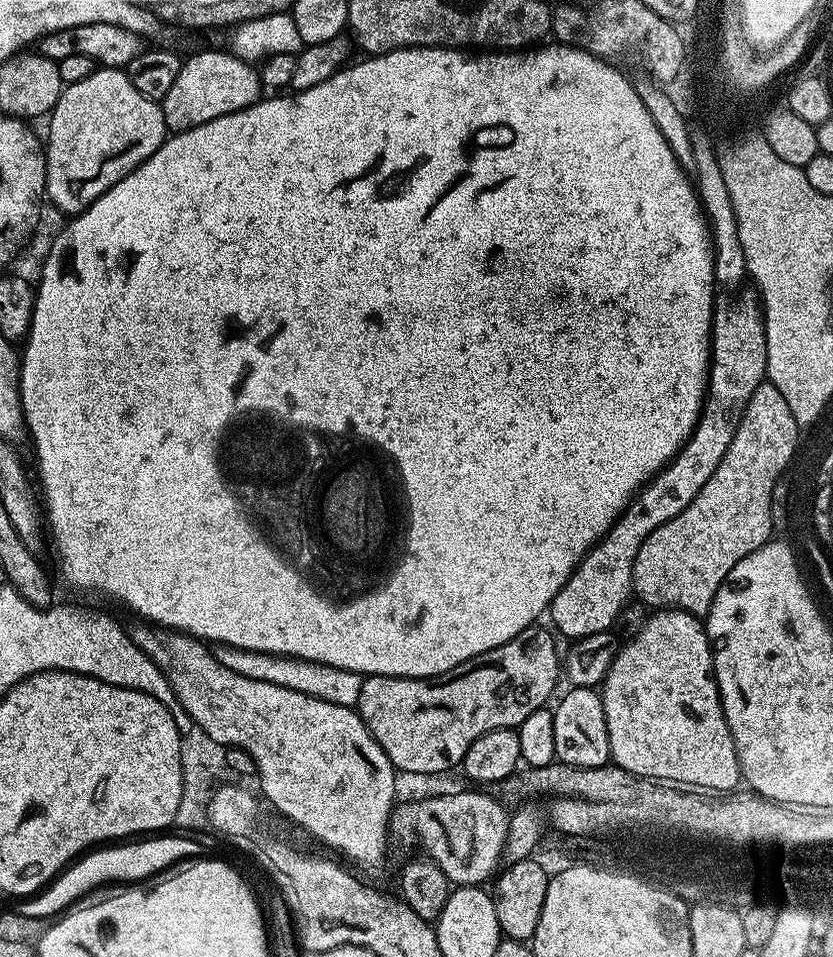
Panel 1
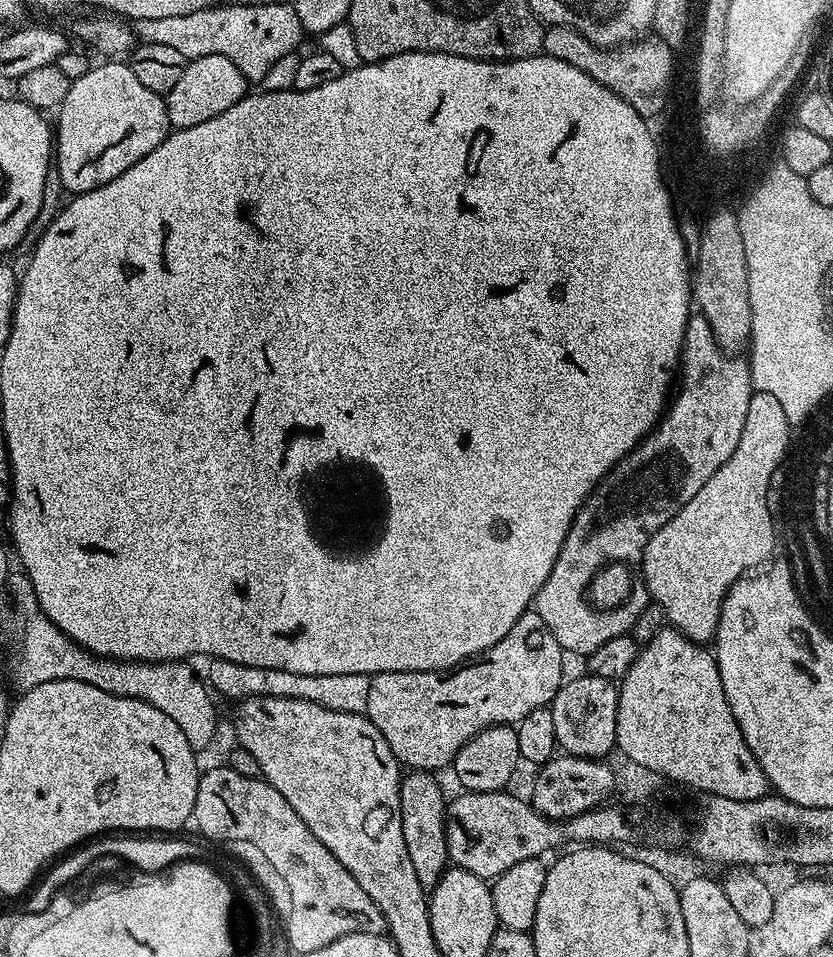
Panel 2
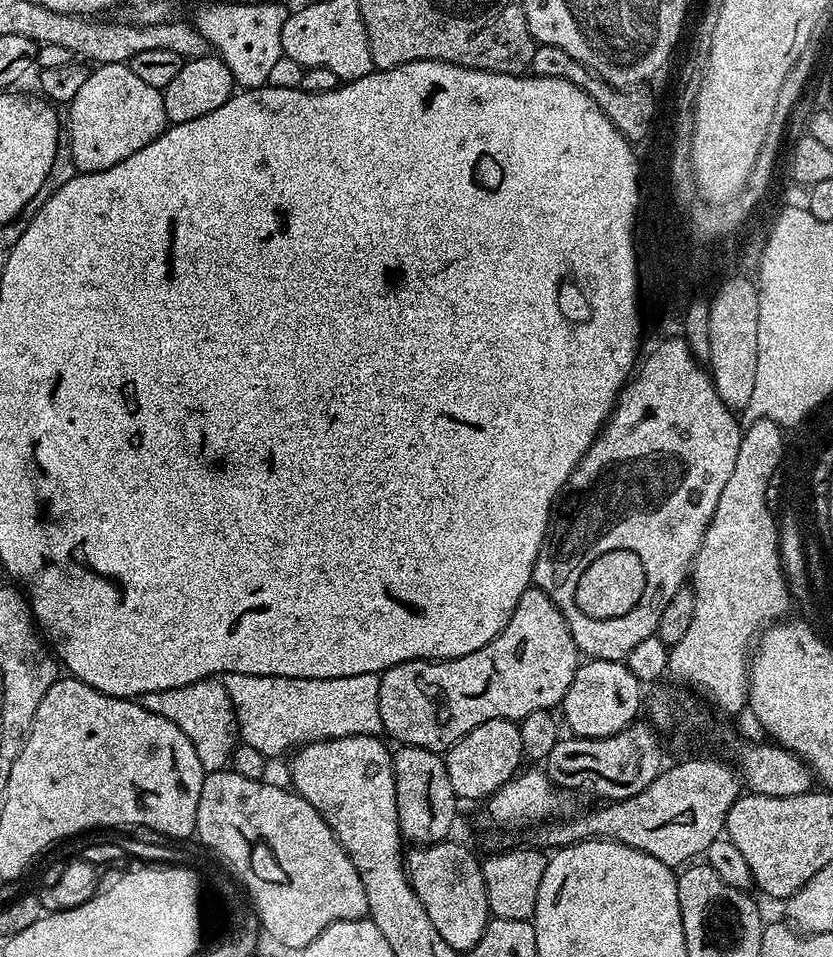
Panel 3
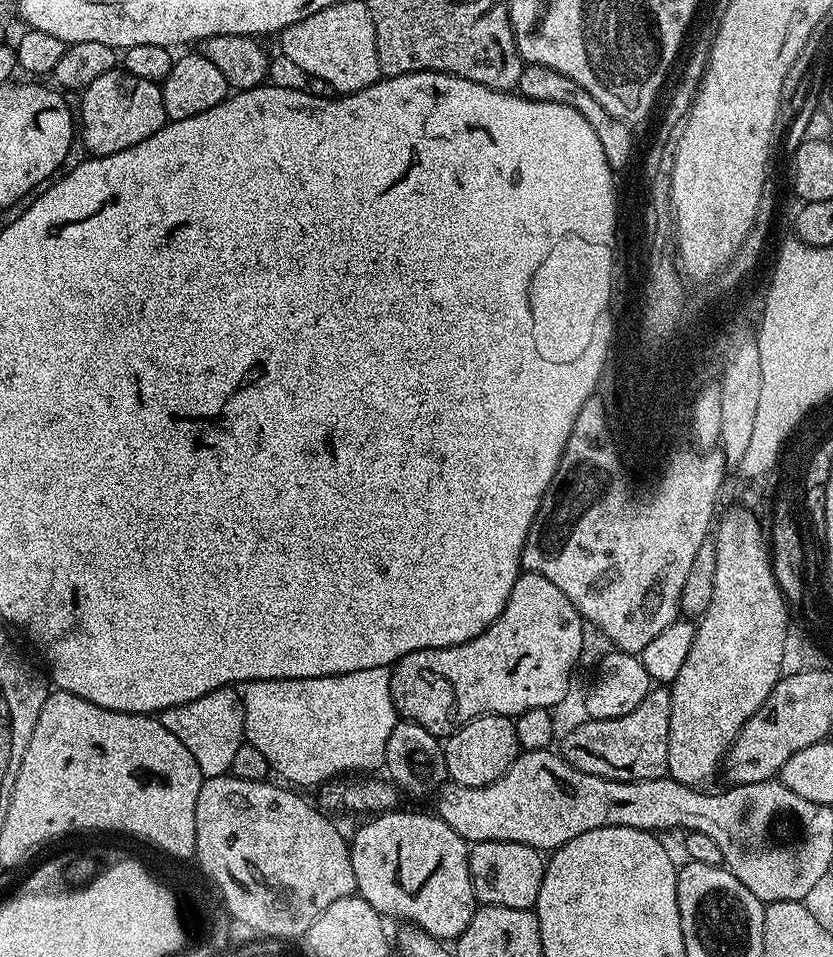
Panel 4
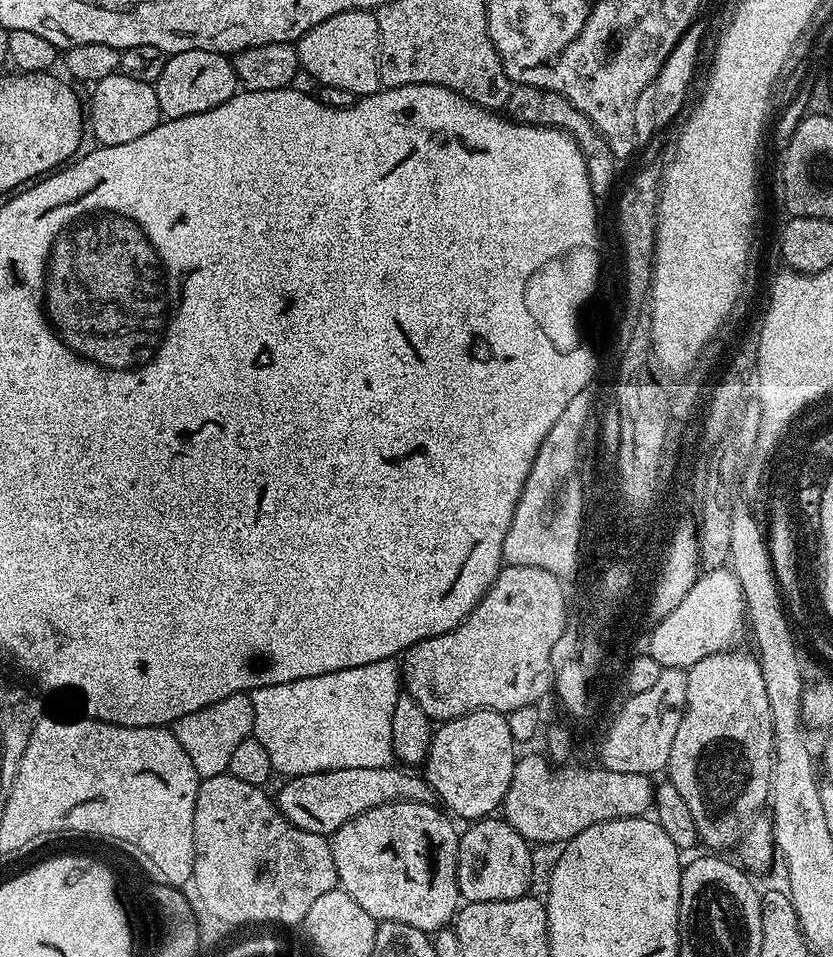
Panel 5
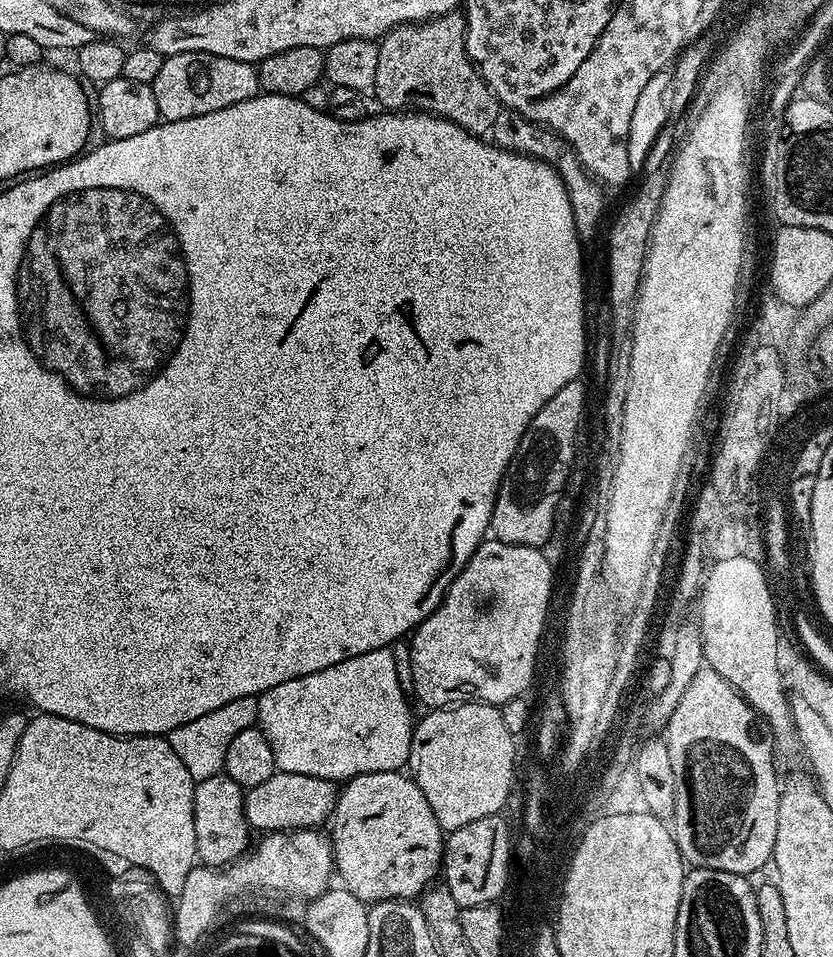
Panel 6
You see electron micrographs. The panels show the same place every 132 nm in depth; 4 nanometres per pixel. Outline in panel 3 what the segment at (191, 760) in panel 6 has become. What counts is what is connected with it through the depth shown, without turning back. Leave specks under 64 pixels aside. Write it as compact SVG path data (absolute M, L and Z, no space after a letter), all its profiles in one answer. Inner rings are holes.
M209 678L178 686L174 690L147 692L139 697L138 702L146 710L174 722L174 726L178 726L178 730L190 738L194 754L198 754L198 762L202 762L205 773L219 772L229 767L232 749L238 743L238 729L234 706L230 702L230 694L226 694L223 679Z

